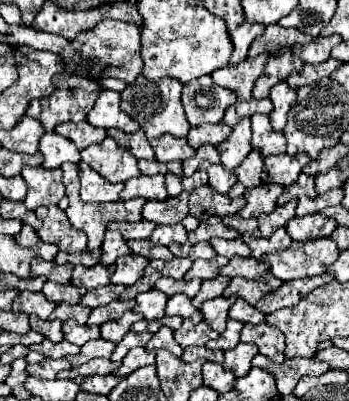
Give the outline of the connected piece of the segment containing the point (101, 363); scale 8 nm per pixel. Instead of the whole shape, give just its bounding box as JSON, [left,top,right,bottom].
[57,358,119,378]

